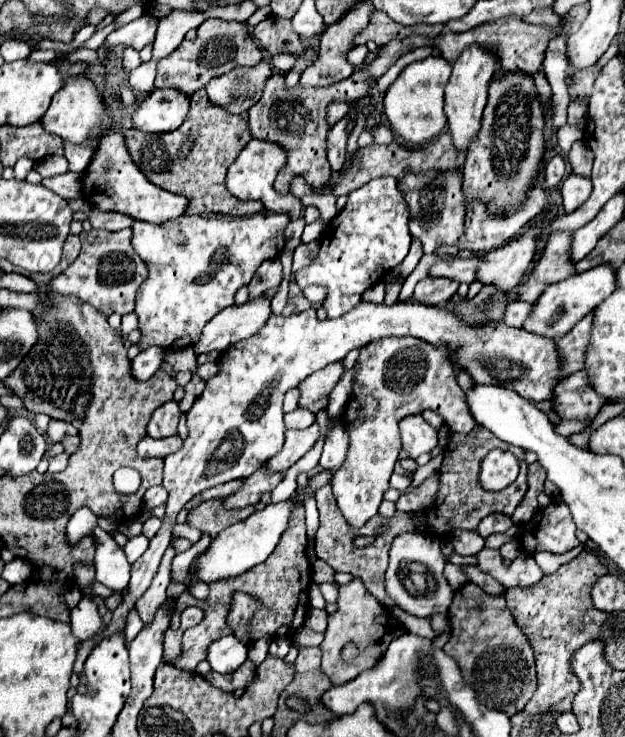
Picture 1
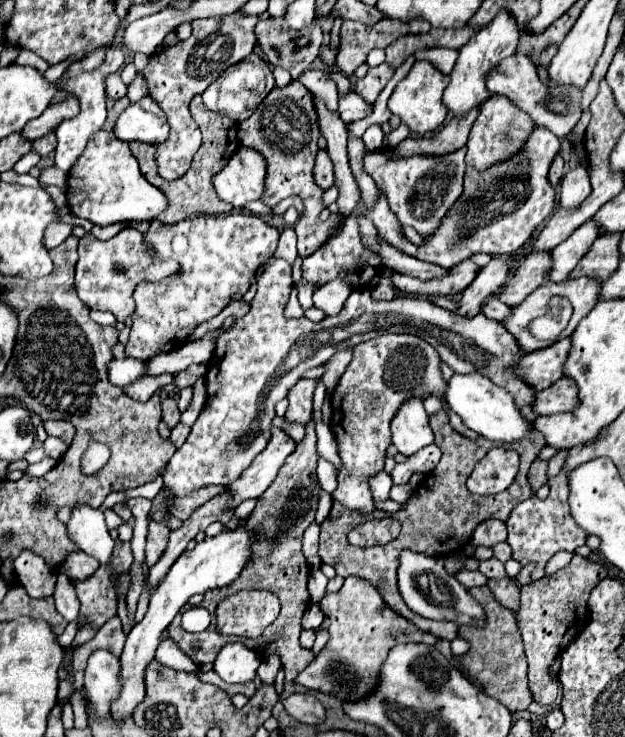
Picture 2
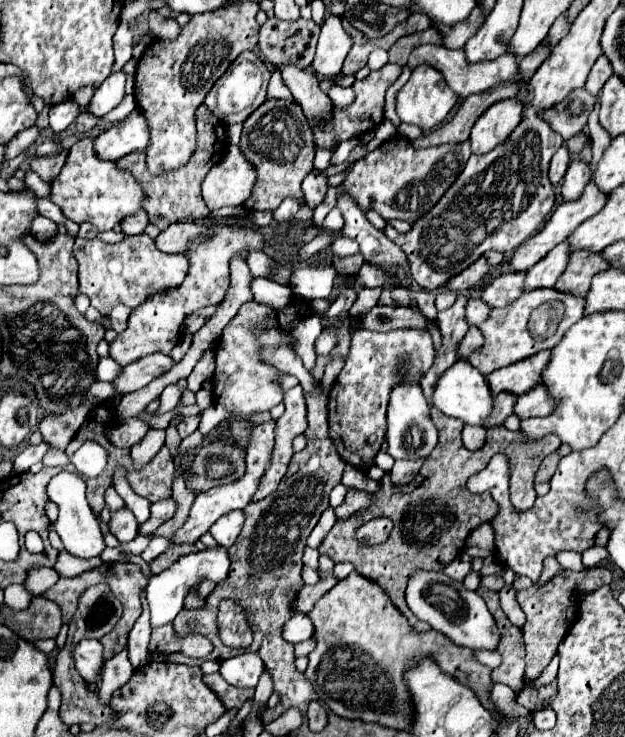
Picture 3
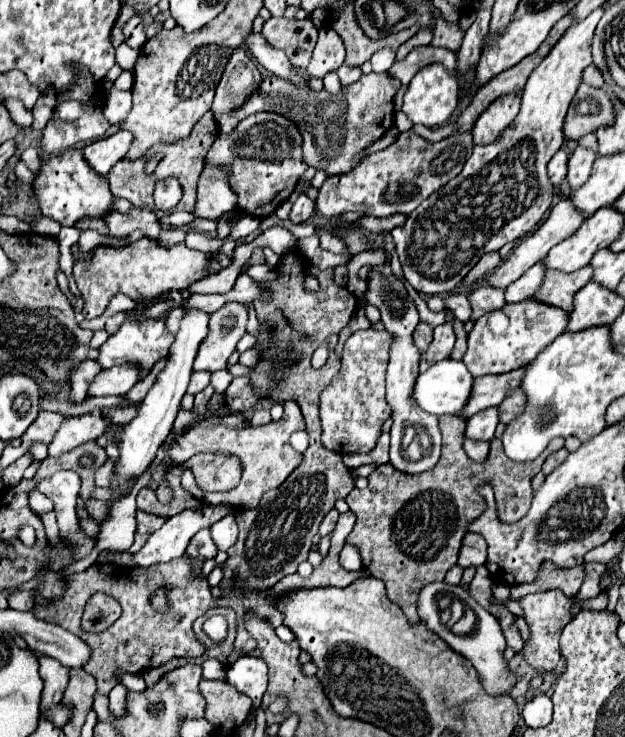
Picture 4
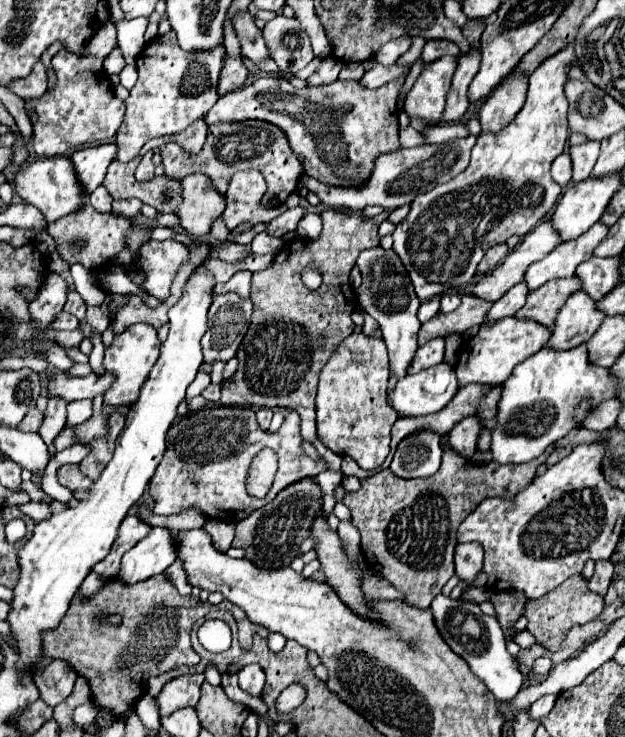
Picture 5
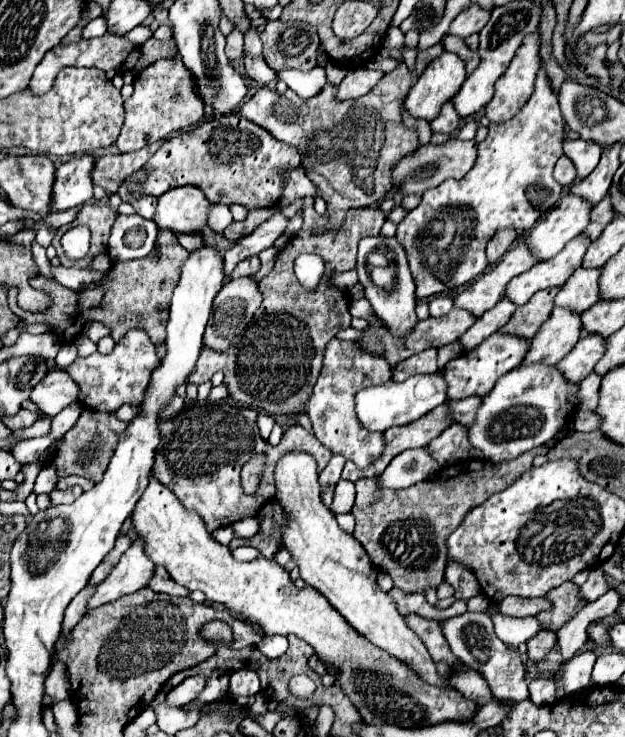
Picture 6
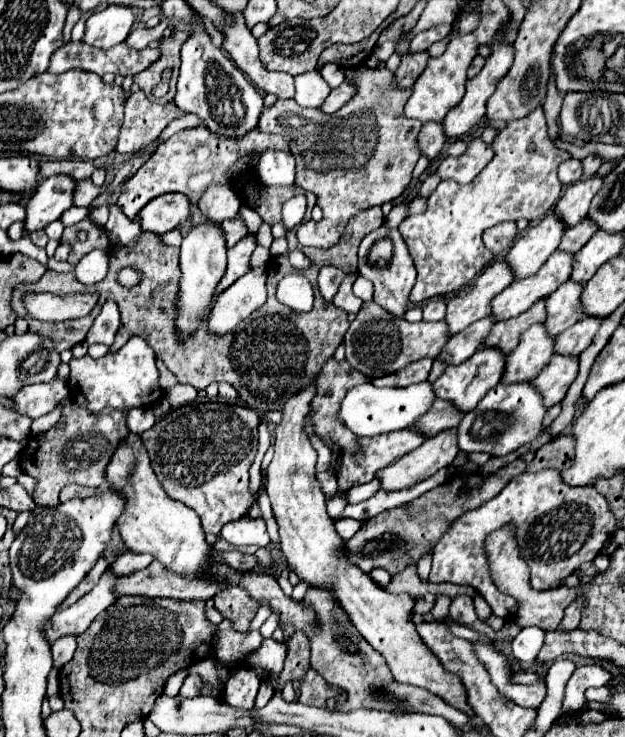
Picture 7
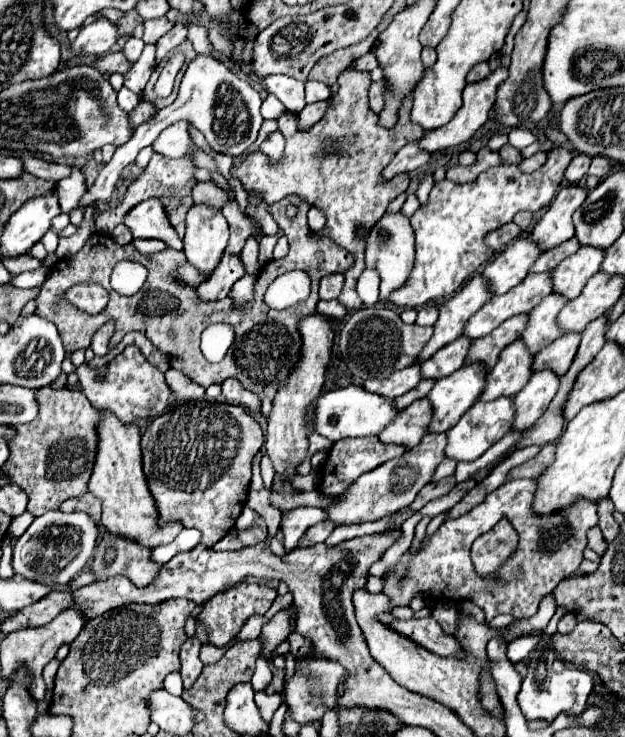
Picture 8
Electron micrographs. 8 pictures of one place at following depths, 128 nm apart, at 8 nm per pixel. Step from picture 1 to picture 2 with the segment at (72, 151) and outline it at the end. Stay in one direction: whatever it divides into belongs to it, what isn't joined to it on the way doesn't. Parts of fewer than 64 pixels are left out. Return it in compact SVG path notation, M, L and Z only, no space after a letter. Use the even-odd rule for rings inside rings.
M108 48L108 56L104 60L104 64L100 68L96 68L96 72L90 74L82 74L78 80L68 80L68 84L64 84L64 90L72 92L74 96L80 98L80 113L73 119L62 122L56 129L55 135L58 136L58 148L56 148L56 168L70 172L70 168L76 164L76 160L82 156L82 152L88 146L88 140L102 130L104 122L106 122L106 90L104 90L104 78L112 72L118 72L124 64L124 52L120 52L120 48Z

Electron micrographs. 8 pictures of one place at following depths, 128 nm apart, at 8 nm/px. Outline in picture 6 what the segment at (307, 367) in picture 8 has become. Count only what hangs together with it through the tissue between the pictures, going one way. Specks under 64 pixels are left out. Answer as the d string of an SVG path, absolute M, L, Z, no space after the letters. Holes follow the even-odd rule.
M290 452L276 464L276 498L288 514L288 528L284 530L284 546L298 558L300 576L312 588L318 588L328 602L372 644L384 648L390 656L404 660L414 672L420 672L428 684L440 684L436 666L423 642L406 626L402 614L390 596L380 590L376 576L380 570L372 564L362 544L346 534L334 514L322 504L316 462L306 452Z

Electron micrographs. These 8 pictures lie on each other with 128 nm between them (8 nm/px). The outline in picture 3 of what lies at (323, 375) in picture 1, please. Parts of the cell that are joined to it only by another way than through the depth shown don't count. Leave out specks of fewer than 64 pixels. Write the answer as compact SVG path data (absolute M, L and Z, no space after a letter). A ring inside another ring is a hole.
M300 384L290 388L284 394L284 404L286 404L286 412L276 420L276 448L274 448L272 464L262 478L254 500L262 500L270 492L276 490L276 486L282 480L282 476L286 474L288 462L294 454L292 440L298 434L304 434L304 430L306 430L306 400L304 400L304 392L302 392Z

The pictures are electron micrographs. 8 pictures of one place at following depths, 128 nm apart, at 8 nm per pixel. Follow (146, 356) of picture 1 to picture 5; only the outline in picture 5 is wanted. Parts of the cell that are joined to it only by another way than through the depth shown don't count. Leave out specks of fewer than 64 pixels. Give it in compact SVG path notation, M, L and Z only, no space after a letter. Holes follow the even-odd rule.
M54 346L52 350L44 352L44 356L50 360L52 368L62 370L62 372L68 372L68 370L76 364L72 358L68 358L68 356L66 356L66 350L64 350L64 348L60 348L60 346ZM72 400L67 405L67 419L66 424L68 426L74 426L74 424L80 424L84 420L88 420L92 414L92 400Z

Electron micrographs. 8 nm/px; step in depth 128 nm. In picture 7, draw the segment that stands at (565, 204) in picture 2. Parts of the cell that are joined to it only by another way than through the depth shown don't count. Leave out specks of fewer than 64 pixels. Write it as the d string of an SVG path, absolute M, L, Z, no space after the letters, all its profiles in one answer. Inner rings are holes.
M551 74L549 82L547 84L547 94L544 99L543 109L548 127L548 136L552 140L556 140L559 134L559 126L557 119L562 107L564 95L559 93L555 85L555 78ZM586 156L584 160L580 160L582 162L582 178L592 178L596 172L598 172L598 168L600 168L600 164L602 164L602 160L600 160L600 156Z

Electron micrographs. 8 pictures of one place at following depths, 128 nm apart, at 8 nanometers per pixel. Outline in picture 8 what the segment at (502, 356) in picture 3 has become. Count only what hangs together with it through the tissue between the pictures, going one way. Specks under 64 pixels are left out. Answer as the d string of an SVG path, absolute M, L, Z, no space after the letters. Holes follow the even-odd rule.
M472 362L450 376L438 378L428 394L434 408L430 432L446 432L484 392L488 370L482 362Z

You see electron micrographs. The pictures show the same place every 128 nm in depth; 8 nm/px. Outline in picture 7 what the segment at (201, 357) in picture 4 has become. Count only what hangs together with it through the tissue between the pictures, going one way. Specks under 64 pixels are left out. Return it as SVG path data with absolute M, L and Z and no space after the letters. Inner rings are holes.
M252 268L226 288L208 314L208 332L214 336L230 334L242 320L266 302L266 270Z

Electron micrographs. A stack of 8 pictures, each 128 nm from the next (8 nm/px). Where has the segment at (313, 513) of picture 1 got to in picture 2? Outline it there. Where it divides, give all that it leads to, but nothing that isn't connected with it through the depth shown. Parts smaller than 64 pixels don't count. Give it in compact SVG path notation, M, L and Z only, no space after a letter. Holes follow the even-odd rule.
M315 521L310 525L310 528L304 532L304 556L308 560L308 564L318 570L320 568L320 556L318 556L319 547L319 535L320 535L320 525ZM314 526L314 530L312 530Z

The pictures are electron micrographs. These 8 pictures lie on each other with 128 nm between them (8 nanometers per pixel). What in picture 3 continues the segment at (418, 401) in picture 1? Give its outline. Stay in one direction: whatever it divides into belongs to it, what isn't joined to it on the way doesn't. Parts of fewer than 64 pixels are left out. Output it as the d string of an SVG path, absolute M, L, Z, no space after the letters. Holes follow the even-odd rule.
M392 330L388 334L380 332L354 332L352 334L352 346L348 360L338 374L330 398L328 398L328 424L330 424L330 438L334 442L334 448L338 450L340 458L344 462L350 462L352 466L360 470L368 470L376 466L376 454L380 452L380 444L386 436L386 410L390 392L396 384L402 382L420 382L424 372L432 368L435 358L433 340L424 330ZM464 426L464 430L462 430L462 440L464 440L464 446L468 446L470 450L478 450L478 448L482 448L482 444L484 444L484 440L486 440L486 430L484 430L484 428Z

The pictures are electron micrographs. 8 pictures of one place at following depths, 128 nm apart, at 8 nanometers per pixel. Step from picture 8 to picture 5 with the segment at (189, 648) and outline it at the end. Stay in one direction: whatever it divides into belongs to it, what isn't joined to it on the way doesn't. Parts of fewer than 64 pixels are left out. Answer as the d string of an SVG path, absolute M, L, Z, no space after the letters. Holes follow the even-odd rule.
M184 674L164 684L160 694L154 698L160 710L160 716L170 716L172 712L196 706L200 700L200 686L204 682L204 674Z

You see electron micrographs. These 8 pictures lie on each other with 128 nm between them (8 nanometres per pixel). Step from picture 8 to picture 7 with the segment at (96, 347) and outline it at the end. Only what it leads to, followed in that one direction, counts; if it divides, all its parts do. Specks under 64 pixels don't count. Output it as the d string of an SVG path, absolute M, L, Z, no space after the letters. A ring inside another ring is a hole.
M107 300L98 318L94 320L92 328L90 328L90 332L88 332L88 336L86 336L86 342L88 342L88 344L100 342L100 344L112 346L118 326L120 326L118 306L113 300Z

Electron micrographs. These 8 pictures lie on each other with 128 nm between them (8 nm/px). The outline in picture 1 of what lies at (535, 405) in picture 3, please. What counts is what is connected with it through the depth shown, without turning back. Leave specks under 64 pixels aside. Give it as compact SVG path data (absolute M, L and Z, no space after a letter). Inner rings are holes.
M580 370L558 384L552 404L564 420L586 422L598 416L606 398L588 384L588 372Z

